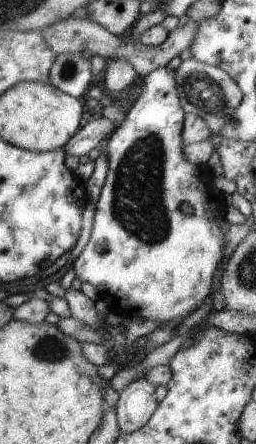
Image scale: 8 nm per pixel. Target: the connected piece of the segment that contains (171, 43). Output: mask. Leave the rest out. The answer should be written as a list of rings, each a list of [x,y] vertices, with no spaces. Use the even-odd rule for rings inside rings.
[[[67,17],[65,20],[51,23],[49,26],[42,28],[41,33],[47,46],[57,55],[59,53],[80,53],[83,50],[91,52],[92,56],[97,55],[105,61],[121,59],[128,62],[138,75],[145,76],[152,70],[159,67],[165,67],[171,58],[188,48],[192,36],[196,31],[195,22],[189,21],[182,28],[175,28],[164,38],[164,41],[157,46],[148,47],[130,37],[118,37],[108,33],[103,27],[86,18]]]

